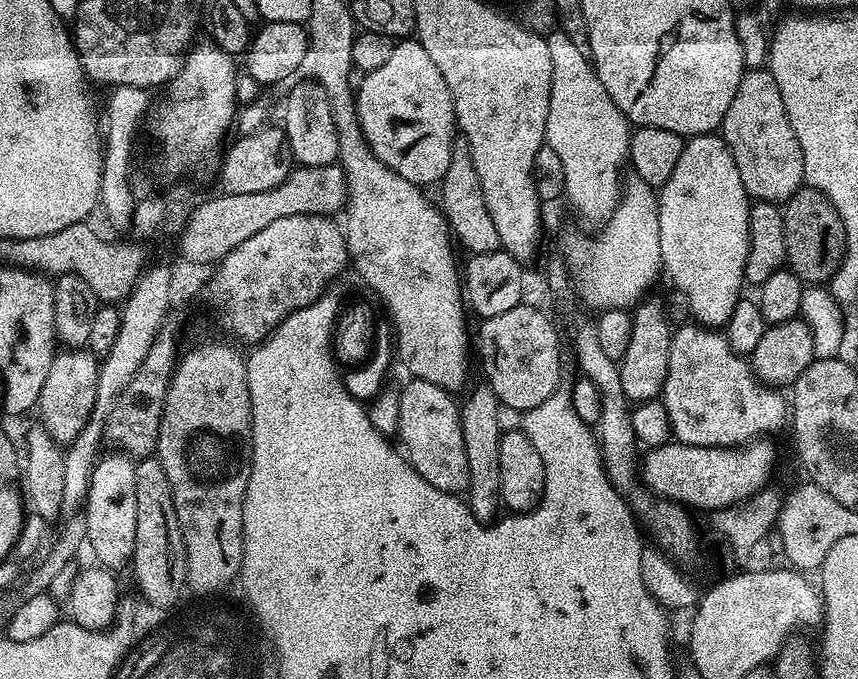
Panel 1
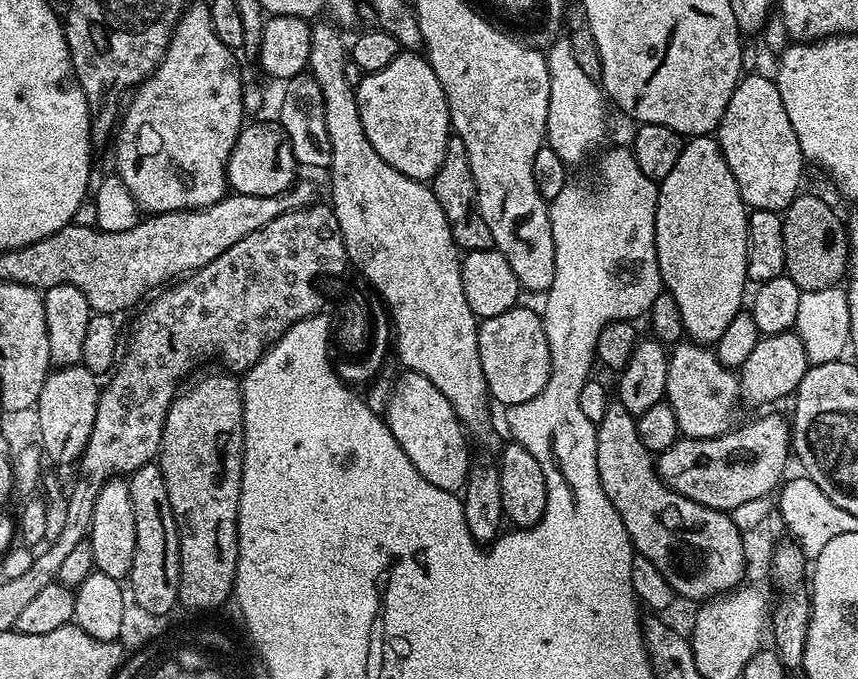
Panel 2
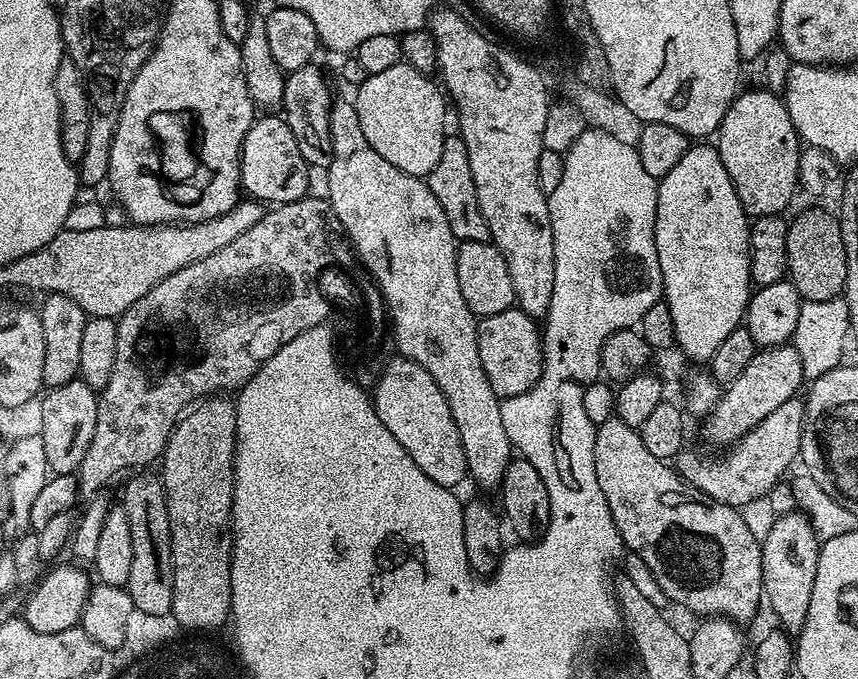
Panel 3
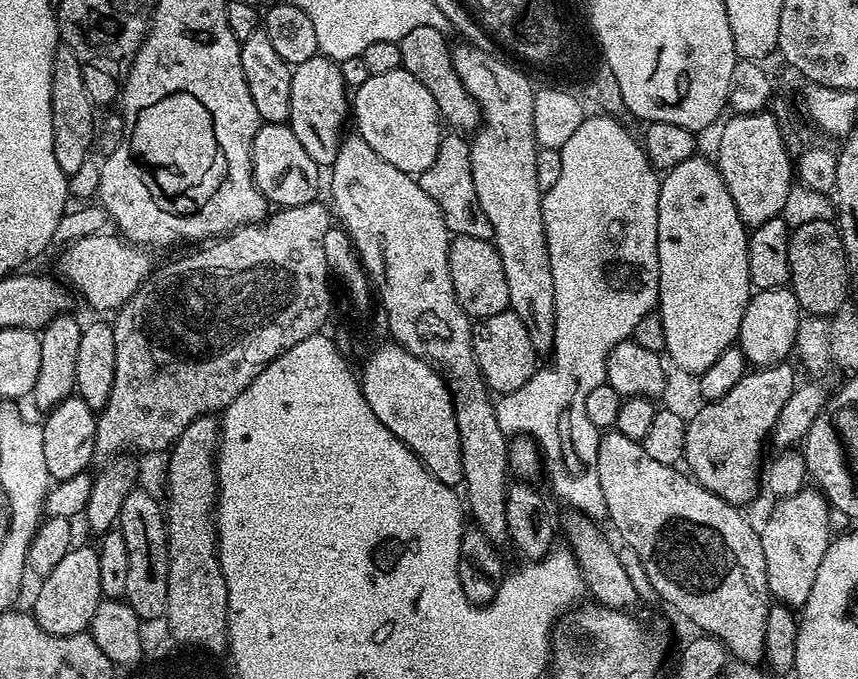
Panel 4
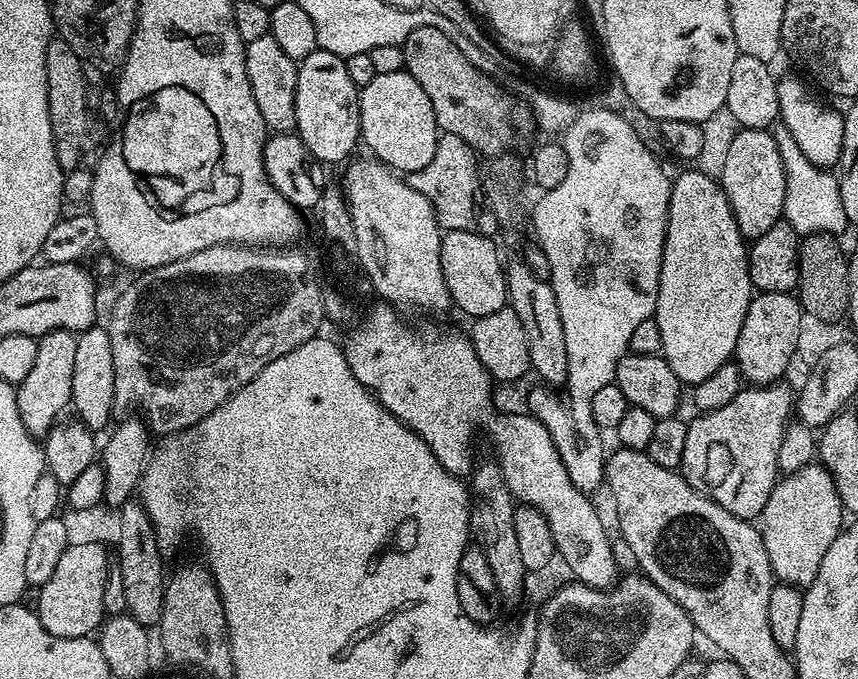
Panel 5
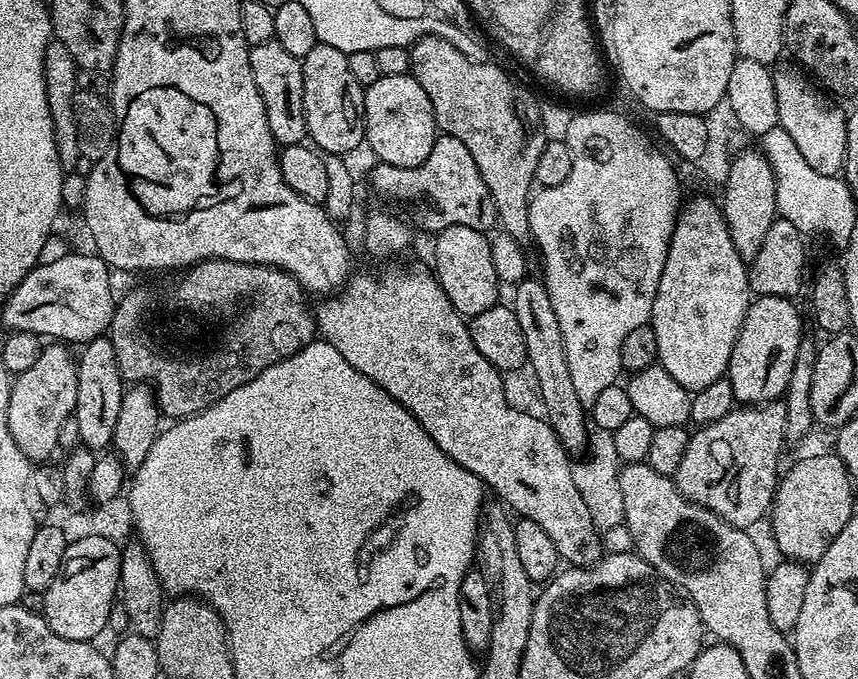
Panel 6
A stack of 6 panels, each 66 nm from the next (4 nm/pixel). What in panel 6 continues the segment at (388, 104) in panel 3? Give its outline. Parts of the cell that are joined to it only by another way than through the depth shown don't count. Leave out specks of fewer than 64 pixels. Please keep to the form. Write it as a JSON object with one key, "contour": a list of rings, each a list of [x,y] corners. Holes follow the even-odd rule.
{"contour":[[[412,75],[380,76],[378,82],[364,89],[364,138],[379,163],[418,166],[426,162],[437,135],[434,106]]]}

